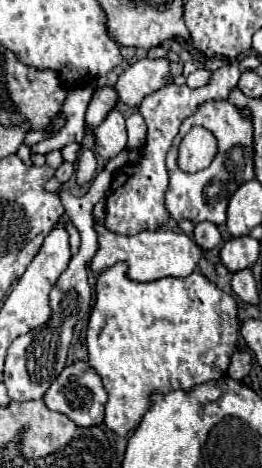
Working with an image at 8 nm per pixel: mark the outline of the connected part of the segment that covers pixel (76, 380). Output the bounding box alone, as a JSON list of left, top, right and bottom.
[43,361,107,427]

